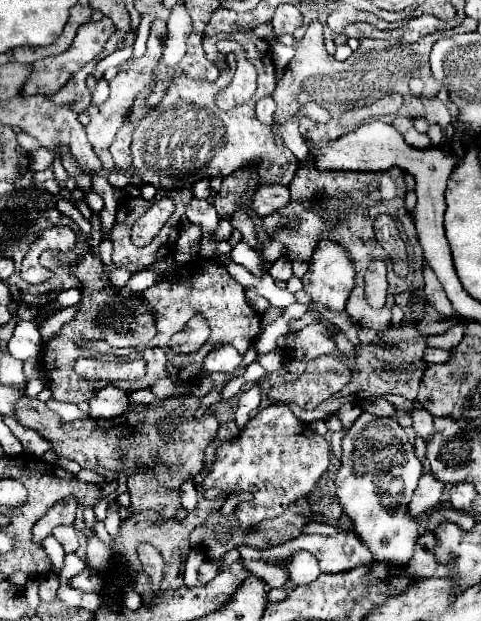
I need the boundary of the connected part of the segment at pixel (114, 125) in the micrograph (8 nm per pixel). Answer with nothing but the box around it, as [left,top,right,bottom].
[86,21,166,171]

